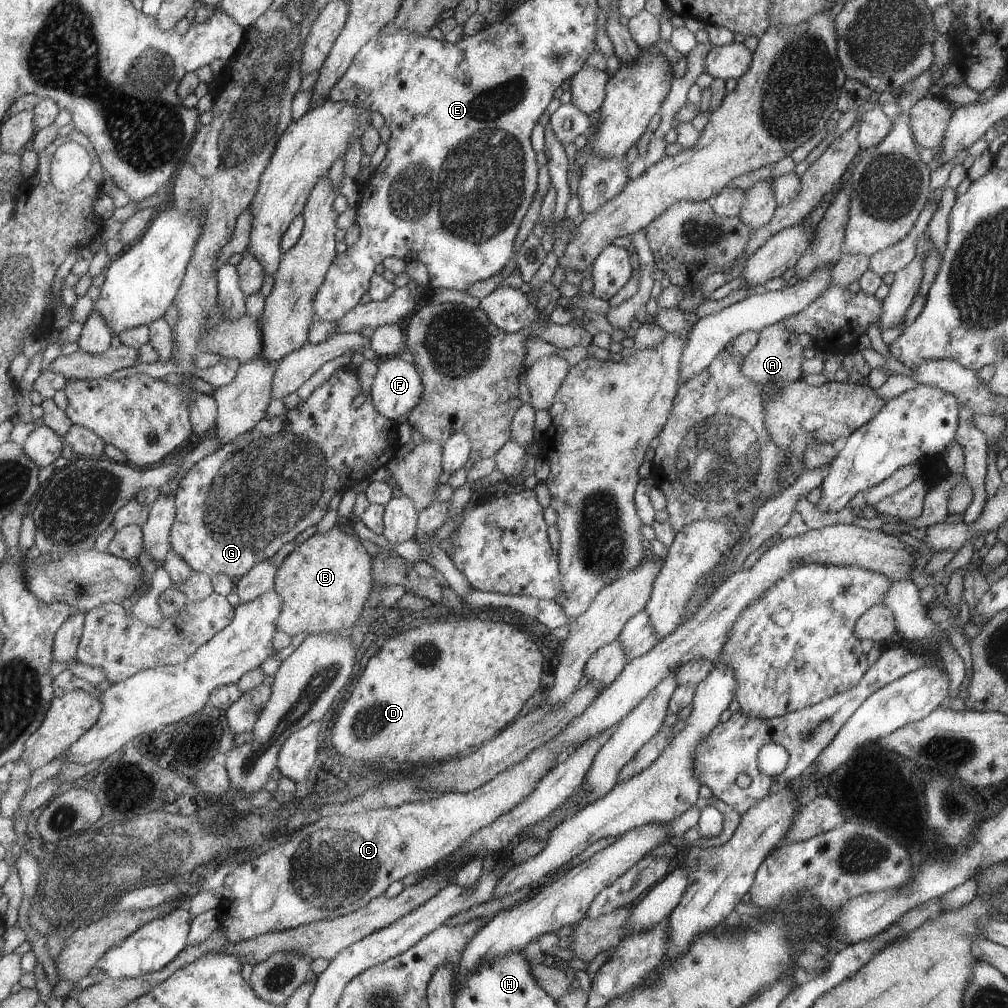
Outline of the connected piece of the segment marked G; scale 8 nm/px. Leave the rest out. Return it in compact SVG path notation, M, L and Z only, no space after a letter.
M348 367L336 370L331 378L328 378L322 386L318 386L306 402L301 402L294 410L288 410L286 414L278 417L267 416L251 431L238 436L233 442L222 445L221 448L200 460L190 471L185 474L184 479L178 483L178 489L174 500L176 506L176 515L173 526L171 527L170 545L171 550L175 551L190 566L190 569L205 573L208 577L224 574L233 580L238 580L244 574L247 574L258 562L270 559L275 556L290 540L295 540L296 536L306 530L312 524L318 524L324 514L328 511L330 500L340 491L353 489L353 487L362 480L374 478L374 473L392 460L392 456L384 456L384 450L394 442L396 438L396 426L394 421L379 414L373 406L369 396L366 402L360 408L352 406L352 400L360 394L360 382L354 372L350 372Z

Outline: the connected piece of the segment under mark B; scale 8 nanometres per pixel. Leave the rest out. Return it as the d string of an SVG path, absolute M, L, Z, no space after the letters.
M335 526L326 534L315 533L300 546L296 545L276 577L274 589L283 596L278 631L290 637L299 632L332 634L353 626L367 606L372 590L372 556L368 556L356 536L348 536Z

